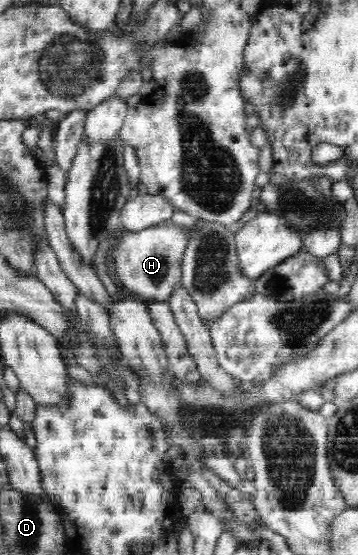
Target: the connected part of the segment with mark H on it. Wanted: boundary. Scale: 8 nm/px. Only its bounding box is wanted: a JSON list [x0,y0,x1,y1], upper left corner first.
[113,220,191,302]

